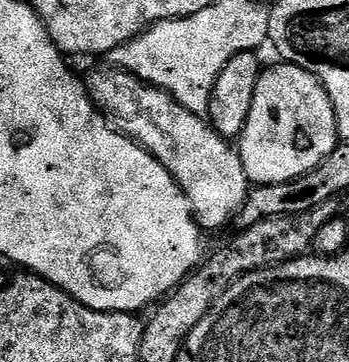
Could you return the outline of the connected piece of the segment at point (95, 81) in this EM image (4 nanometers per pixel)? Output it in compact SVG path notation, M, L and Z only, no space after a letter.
M105 66L85 81L95 108L113 127L136 141L172 174L188 198L199 228L222 228L244 206L252 187L242 165L239 149L210 127L203 117L190 112L164 90L152 87L121 68Z

